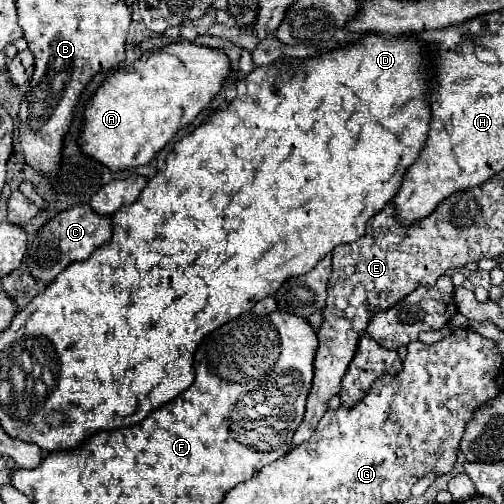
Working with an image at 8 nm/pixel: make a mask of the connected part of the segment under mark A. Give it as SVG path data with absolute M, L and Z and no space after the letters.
M170 43L162 49L146 51L132 65L120 67L110 73L90 101L84 107L84 125L80 131L78 145L82 153L100 161L110 171L124 171L132 167L140 167L152 161L152 157L164 149L164 145L186 125L190 125L196 115L212 101L212 97L220 91L224 79L228 77L230 63L224 51L200 47L194 43Z

